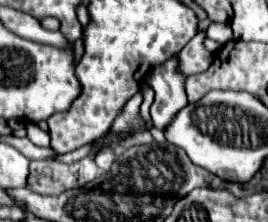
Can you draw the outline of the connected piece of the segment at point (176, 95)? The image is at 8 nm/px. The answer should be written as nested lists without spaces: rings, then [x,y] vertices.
[[[176,57],[168,59],[166,63],[154,67],[144,79],[156,93],[156,99],[150,107],[152,123],[156,129],[164,131],[168,123],[172,123],[176,111],[188,105],[184,93],[184,77],[176,73]]]

